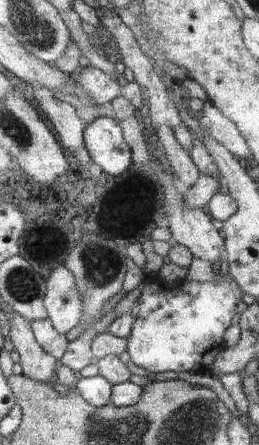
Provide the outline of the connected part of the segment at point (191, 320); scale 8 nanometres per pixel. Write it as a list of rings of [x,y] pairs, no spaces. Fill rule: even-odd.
[[[216,273],[217,280],[199,282],[184,278],[179,281],[167,281],[161,276],[147,276],[138,298],[139,312],[132,335],[128,338],[128,353],[132,362],[147,372],[165,373],[165,371],[196,371],[211,374],[213,363],[225,346],[225,331],[231,327],[233,317],[237,315],[237,305],[241,303],[243,290],[231,273]]]

